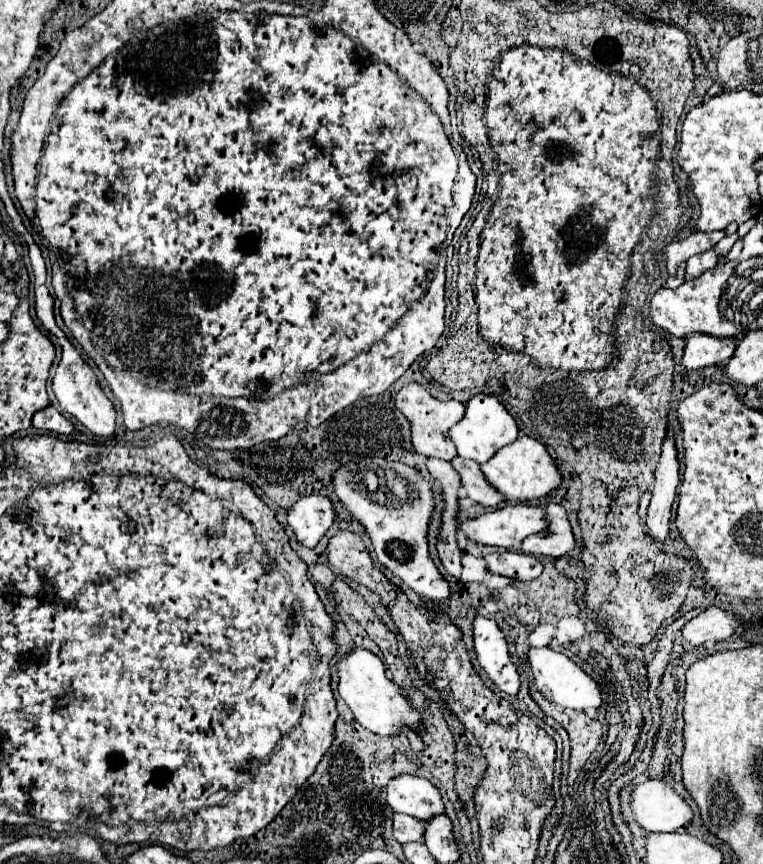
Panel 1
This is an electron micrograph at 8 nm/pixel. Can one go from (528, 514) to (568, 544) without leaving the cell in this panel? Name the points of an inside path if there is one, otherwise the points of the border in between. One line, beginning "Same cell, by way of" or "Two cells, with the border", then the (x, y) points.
Two cells, with the border (520, 550), (521, 544), (530, 535), (543, 534), (549, 530), (549, 517), (547, 516), (547, 508), (545, 506)

